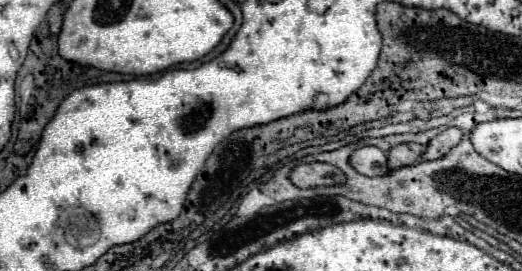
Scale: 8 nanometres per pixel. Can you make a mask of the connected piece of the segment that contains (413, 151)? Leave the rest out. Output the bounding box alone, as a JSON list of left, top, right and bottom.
[388,143,426,171]

